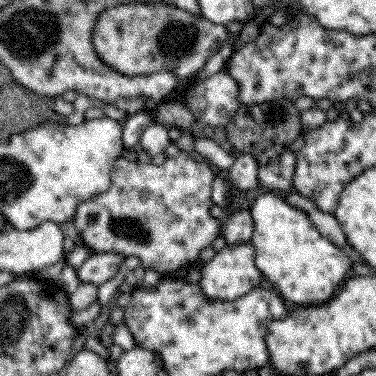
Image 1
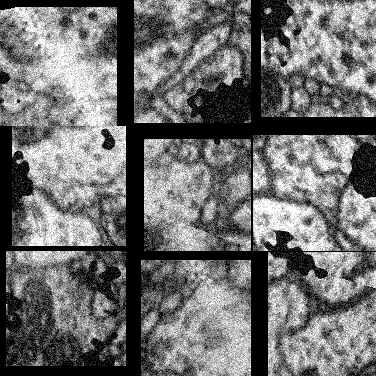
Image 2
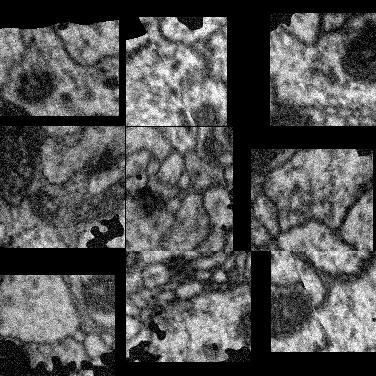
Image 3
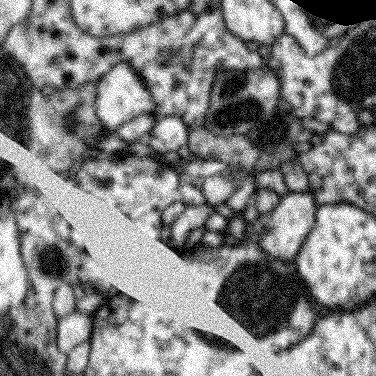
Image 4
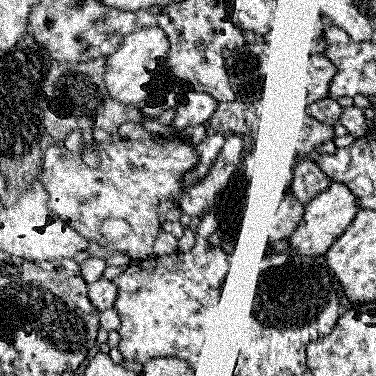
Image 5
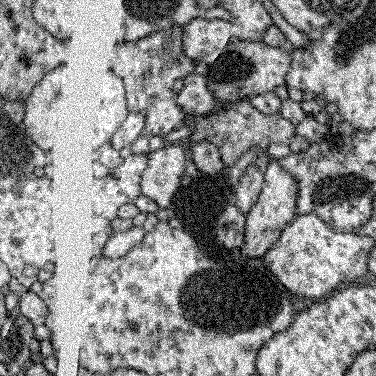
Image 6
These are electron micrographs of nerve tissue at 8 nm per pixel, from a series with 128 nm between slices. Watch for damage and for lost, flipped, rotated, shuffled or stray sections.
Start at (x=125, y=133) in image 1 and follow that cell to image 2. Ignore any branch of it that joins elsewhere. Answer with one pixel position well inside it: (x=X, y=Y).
(x=206, y=44)

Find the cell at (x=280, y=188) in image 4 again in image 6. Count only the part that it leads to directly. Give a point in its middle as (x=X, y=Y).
(x=207, y=158)

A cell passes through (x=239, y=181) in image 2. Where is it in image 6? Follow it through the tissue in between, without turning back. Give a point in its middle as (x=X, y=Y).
(x=231, y=231)

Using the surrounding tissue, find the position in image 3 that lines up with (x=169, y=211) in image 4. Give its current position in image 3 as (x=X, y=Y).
(x=148, y=261)

